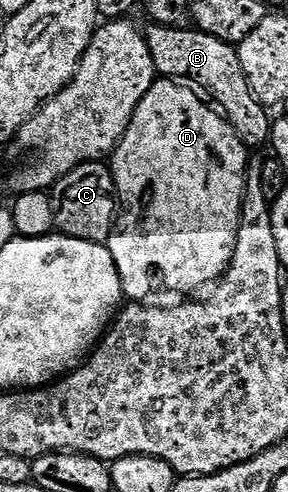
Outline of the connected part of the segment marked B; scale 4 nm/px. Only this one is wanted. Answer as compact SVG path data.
M150 24L148 28L144 30L145 42L151 51L153 68L162 78L176 79L200 93L201 100L228 121L247 147L269 145L271 117L265 114L268 113L266 106L255 99L243 75L243 63L239 63L239 55L234 46L223 43L223 39L215 39L215 35L207 35L196 27L176 29Z

